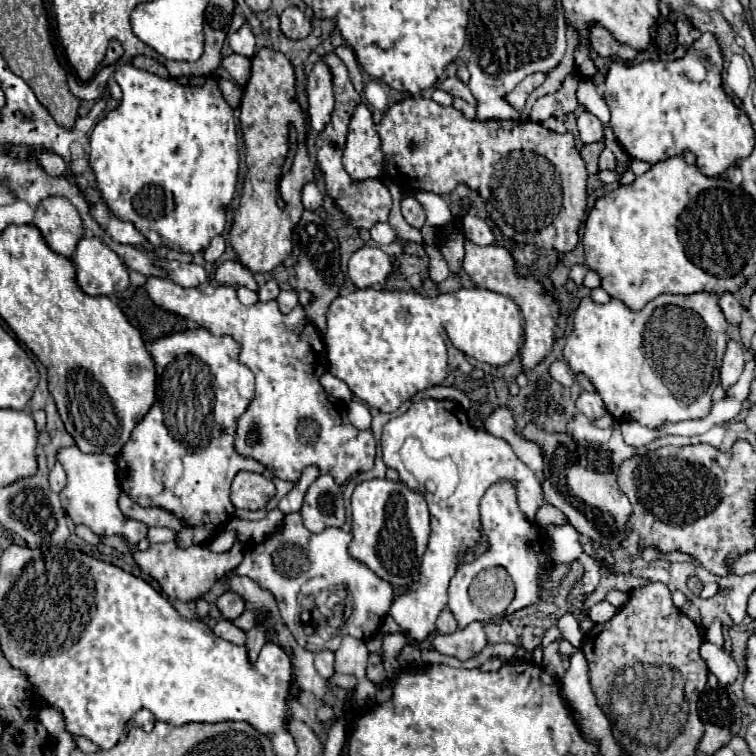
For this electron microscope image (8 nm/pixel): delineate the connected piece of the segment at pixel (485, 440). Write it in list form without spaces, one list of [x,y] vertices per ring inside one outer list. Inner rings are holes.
[[[422,399],[414,403],[404,415],[388,421],[382,433],[382,453],[384,453],[384,463],[400,473],[400,481],[406,483],[410,489],[422,491],[426,495],[428,504],[432,533],[428,549],[422,557],[418,587],[416,591],[406,591],[398,595],[388,613],[402,629],[410,631],[412,641],[420,641],[436,629],[436,617],[448,603],[448,583],[456,573],[458,553],[478,545],[480,539],[478,503],[486,493],[486,489],[502,481],[514,483],[518,505],[528,521],[534,521],[536,509],[544,503],[542,489],[536,475],[532,475],[532,469],[528,469],[512,453],[510,445],[490,435],[488,431],[476,431],[468,423],[466,411],[456,401]],[[408,437],[418,437],[430,459],[446,463],[444,481],[440,479],[438,483],[434,481],[418,483],[416,477],[404,469],[398,451]]]

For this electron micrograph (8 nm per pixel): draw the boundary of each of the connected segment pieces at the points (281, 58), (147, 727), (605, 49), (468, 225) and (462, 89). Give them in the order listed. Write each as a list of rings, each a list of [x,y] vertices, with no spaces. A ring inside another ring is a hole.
[[[262,47],[252,57],[250,79],[244,87],[244,97],[242,97],[242,105],[240,105],[240,129],[242,129],[242,137],[244,137],[244,145],[246,145],[248,179],[244,181],[240,207],[234,213],[234,227],[230,231],[230,243],[232,243],[234,251],[238,253],[242,265],[246,265],[254,273],[258,273],[258,271],[268,273],[274,267],[282,265],[284,259],[290,255],[292,227],[299,223],[304,212],[302,187],[307,184],[306,181],[308,183],[314,181],[312,165],[308,165],[308,157],[306,157],[308,153],[306,153],[306,145],[304,145],[304,113],[300,109],[300,103],[296,101],[296,73],[294,73],[290,59],[270,47]],[[292,147],[296,147],[294,163],[292,163],[290,171],[284,173],[282,165],[284,165],[288,153],[292,151]],[[290,179],[294,181],[294,185],[284,185],[284,181],[290,181]],[[246,197],[248,199],[254,197],[254,201],[252,201],[254,207],[242,207]]]
[[[140,709],[140,711],[134,715],[134,721],[136,721],[136,725],[142,727],[146,733],[150,733],[150,731],[154,729],[154,723],[156,723],[154,715],[152,715],[148,709]]]
[[[598,23],[590,25],[588,31],[590,31],[590,45],[600,57],[620,57],[620,59],[630,61],[630,59],[634,59],[638,55],[636,49],[616,41],[612,37],[612,33],[608,29],[604,29],[602,25],[598,25]]]
[[[464,215],[462,225],[464,225],[464,235],[476,245],[496,245],[496,235],[484,219],[476,215]]]
[[[448,77],[448,79],[442,83],[442,89],[444,89],[446,93],[450,93],[452,97],[462,97],[464,101],[468,101],[470,105],[476,107],[476,97],[472,95],[470,87],[468,87],[466,83],[462,83],[458,77]]]

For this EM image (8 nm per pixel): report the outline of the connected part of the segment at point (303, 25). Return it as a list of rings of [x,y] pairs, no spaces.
[[[288,7],[280,15],[280,29],[288,39],[304,39],[310,33],[310,21],[298,7]]]

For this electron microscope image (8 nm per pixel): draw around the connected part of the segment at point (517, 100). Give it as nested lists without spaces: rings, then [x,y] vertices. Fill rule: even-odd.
[[[532,73],[532,75],[528,75],[512,93],[504,95],[504,101],[510,103],[514,109],[520,111],[520,109],[524,107],[526,99],[528,99],[528,95],[530,95],[536,87],[540,87],[540,85],[544,83],[544,79],[546,79],[546,73]]]

